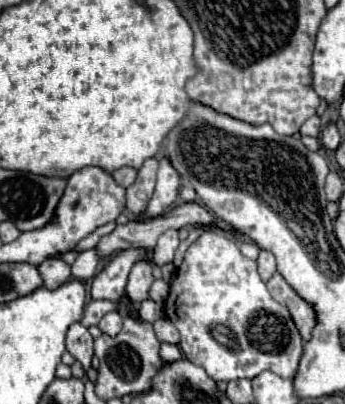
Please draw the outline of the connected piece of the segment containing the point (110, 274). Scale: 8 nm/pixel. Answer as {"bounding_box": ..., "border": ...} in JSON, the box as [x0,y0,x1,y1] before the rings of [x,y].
{"bounding_box":[91,248,153,302],"border":[[[127,248],[115,252],[107,266],[93,278],[91,296],[93,300],[111,300],[119,302],[125,294],[127,276],[131,272],[131,266],[137,262],[153,262],[153,250],[145,248]]]}

